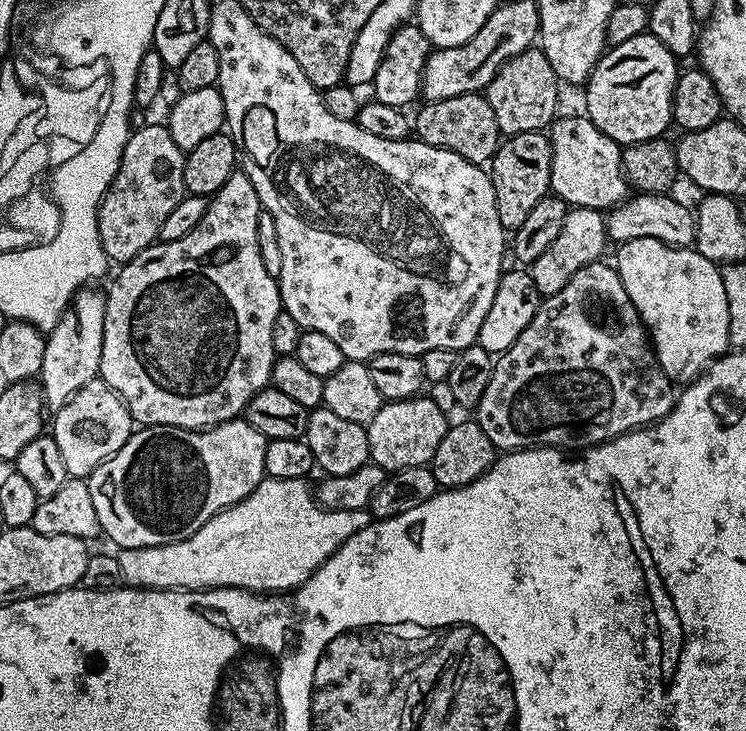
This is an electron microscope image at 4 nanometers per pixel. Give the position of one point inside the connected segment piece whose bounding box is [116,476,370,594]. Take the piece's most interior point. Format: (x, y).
(273, 541)

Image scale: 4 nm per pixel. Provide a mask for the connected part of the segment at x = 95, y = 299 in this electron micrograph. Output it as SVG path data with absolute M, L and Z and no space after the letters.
M85 286L72 297L72 302L68 309L64 311L64 317L54 326L52 332L47 333L44 341L44 353L42 354L42 366L38 383L41 390L44 391L44 403L49 409L55 410L66 406L66 402L86 382L97 379L100 375L100 363L102 362L102 334L104 333L104 302L106 296L103 291L100 292L96 286Z

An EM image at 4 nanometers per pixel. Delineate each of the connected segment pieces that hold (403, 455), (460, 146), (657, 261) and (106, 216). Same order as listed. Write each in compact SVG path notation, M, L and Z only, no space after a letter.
M417 394L405 400L381 403L378 414L374 414L366 427L370 442L369 461L382 466L385 473L391 474L410 466L431 465L434 450L438 450L438 442L442 442L450 427L450 420L445 412L434 406L427 394Z
M467 92L458 94L458 98L442 98L423 106L425 108L414 116L414 132L418 139L442 150L454 150L454 154L462 154L462 158L481 166L491 161L502 143L502 133L487 95Z
M634 238L615 249L614 267L621 276L629 302L636 308L655 349L659 371L676 386L687 386L698 379L719 356L729 351L730 314L726 306L726 286L721 269L702 258L695 247L675 248L658 242L658 238Z
M163 123L144 124L133 131L122 150L122 158L100 203L98 238L109 261L123 266L139 252L157 243L162 222L186 193L184 191L185 152L170 138Z

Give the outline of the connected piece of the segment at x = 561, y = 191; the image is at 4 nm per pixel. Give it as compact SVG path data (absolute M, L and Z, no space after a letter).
M587 115L564 116L552 121L552 165L550 166L550 192L561 196L574 208L598 208L611 210L627 200L630 195L628 179L620 161L621 145L602 134Z

